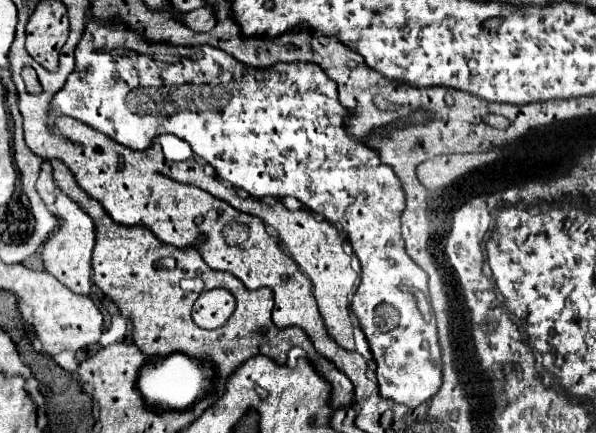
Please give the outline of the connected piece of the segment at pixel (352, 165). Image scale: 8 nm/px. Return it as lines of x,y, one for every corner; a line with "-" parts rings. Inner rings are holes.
88,17
86,33
76,45
76,69
70,73
62,93
56,93
52,99
50,125
54,125
54,117
58,115
74,117
136,151
148,149
156,135
172,133
210,163
220,179
246,189
252,197
280,199
290,195
326,221
340,223
362,263
362,279
350,301
350,309
378,365
380,395
414,409
440,391
442,349
436,321
426,321
418,309
418,293
428,293
428,275
408,257
402,235
396,235
404,211
402,183
400,179
388,179
388,165
380,161
380,155
370,145
346,133
344,119
352,113
342,107
336,83
320,65
276,63
264,69
248,67
218,49
212,49
212,55
208,55
200,47
172,47
164,41
152,43
142,33
132,31
124,21
98,21

